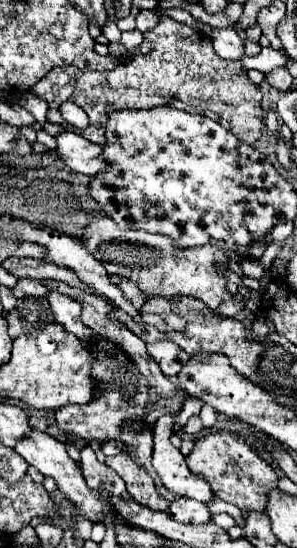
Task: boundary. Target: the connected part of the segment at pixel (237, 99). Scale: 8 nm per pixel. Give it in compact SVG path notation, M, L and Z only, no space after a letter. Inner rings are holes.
M161 16L155 30L145 34L147 42L153 42L153 50L149 54L137 54L119 60L119 64L109 72L89 72L79 70L77 66L61 66L53 68L43 80L39 80L31 92L47 100L47 122L61 124L65 130L73 130L61 116L61 102L75 102L89 116L89 126L79 134L95 144L103 144L103 130L107 116L115 110L123 108L155 108L165 106L169 102L181 100L185 104L211 110L219 118L227 118L232 125L232 133L237 139L251 145L261 136L263 130L263 112L261 112L261 92L247 78L247 69L241 68L237 60L221 60L213 52L211 40L195 28L181 24L169 16ZM227 94L227 96L223 96ZM241 112L241 116L239 116Z

